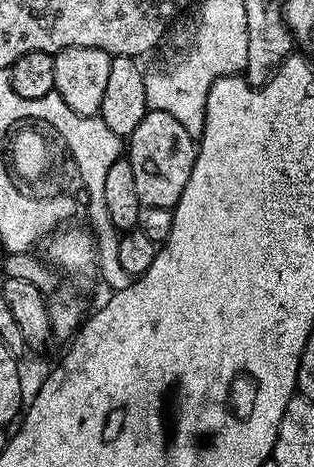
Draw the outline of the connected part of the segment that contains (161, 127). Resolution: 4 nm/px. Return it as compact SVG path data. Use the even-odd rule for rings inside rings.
M146 112L143 122L127 138L127 159L131 162L131 174L135 174L135 190L142 206L163 206L173 208L191 178L193 163L197 157L198 145L171 114Z

